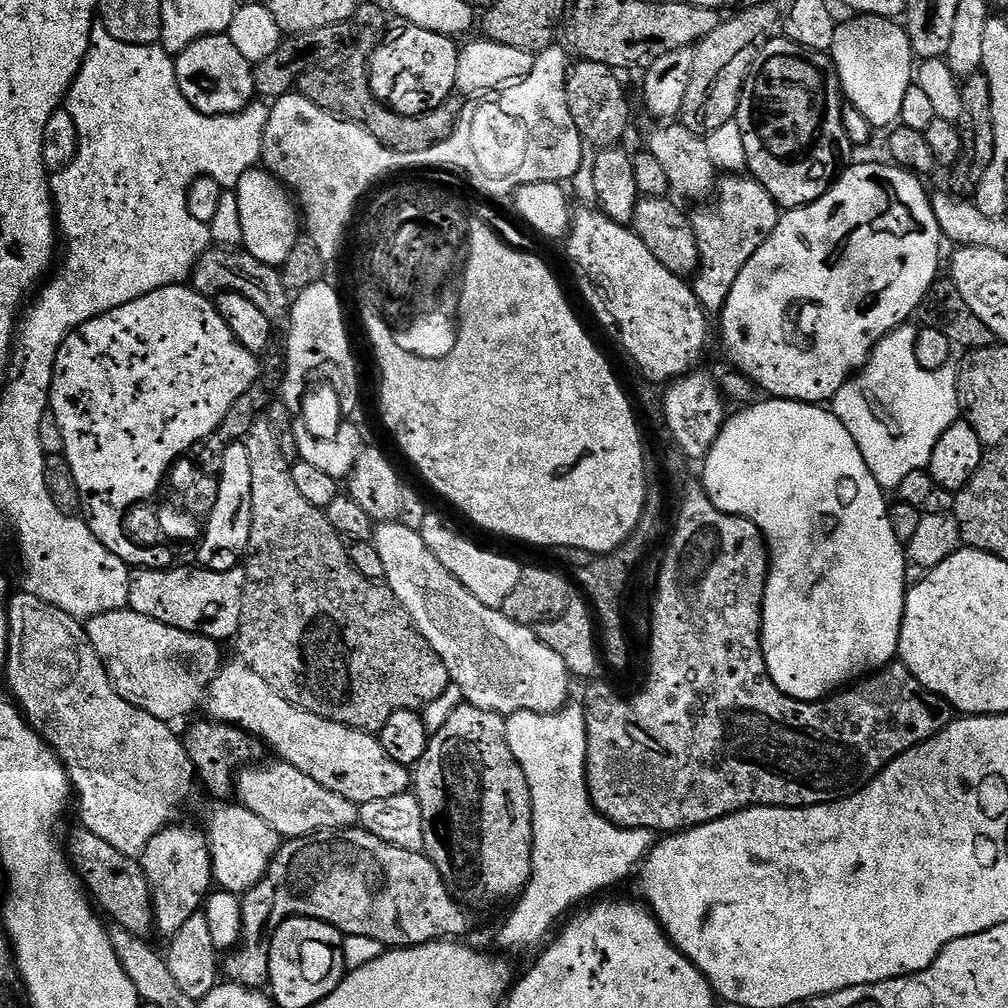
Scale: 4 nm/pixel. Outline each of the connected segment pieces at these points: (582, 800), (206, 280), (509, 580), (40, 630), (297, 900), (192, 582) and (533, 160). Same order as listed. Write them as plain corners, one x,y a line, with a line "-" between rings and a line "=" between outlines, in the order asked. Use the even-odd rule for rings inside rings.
569,702
556,712
516,712
507,721
510,750
530,786
532,876
511,905
508,921
497,930
496,944
500,948
528,948
577,906
591,901
595,892
622,883
631,872
633,875
658,836
645,828
620,828
592,804
586,774
588,735
579,703
=
209,250
194,266
190,286
198,294
209,298
221,296
223,292
242,294
242,298
250,298
250,302
254,302
254,306
258,306
266,318
280,322
287,321
290,316
290,292
283,285
280,275
279,267
258,262
258,258
243,250
=
434,514
426,516
419,533
426,542
430,554
434,554
434,558
438,558
438,562
442,562
442,566
446,566
446,570
450,570
450,574
454,574
454,578
460,585
466,590
470,590
470,594
474,594
474,598
478,598
478,602
482,602
482,606
503,609
510,590
514,590
514,586
518,586
522,564
511,560
508,556
499,556
496,552
487,552
486,549
479,548
474,541
459,536
452,528
447,528
443,518
434,516
=
23,590
17,592
17,596
15,593
7,604
8,657
6,658
6,666
2,670
2,676
8,679
7,691
10,693
16,707
20,709
24,719
27,720
28,726
33,728
38,735
44,737
48,747
64,763
64,769
68,771
68,781
72,784
75,807
76,804
80,807
79,823
87,828
89,832
98,834
98,838
102,838
102,842
110,842
110,846
114,846
114,850
133,858
139,857
145,846
150,842
150,838
154,838
154,834
158,834
162,829
173,823
174,817
172,815
175,814
176,807
192,792
194,769
188,757
188,752
184,748
184,741
179,735
175,736
172,733
173,725
169,721
154,718
154,714
146,714
146,710
138,710
138,706
126,702
116,693
108,677
108,671
105,670
104,664
98,658
94,646
88,641
88,633
81,621
46,602
42,602
42,598
38,598
34,594
=
359,826
285,839
264,877
249,892
243,893
240,905
240,943
225,955
228,957
223,957
222,972
231,983
257,990
268,984
268,973
262,970
262,966
267,965
272,936
282,926
282,922
293,916
326,922
344,936
374,938
374,942
382,942
388,950
411,948
414,944
428,944
431,940
464,938
467,932
476,928
476,920
472,917
475,915
454,899
451,890
444,884
442,874
438,874
438,866
434,866
429,856
423,852
402,850
402,846
390,846
390,842
374,838
374,834
=
195,566
196,568
138,568
130,571
130,594
128,608
142,614
146,618
154,618
154,622
162,622
171,628
189,632
195,636
204,636
217,642
231,641
240,630
242,618
242,594
244,593
244,574
239,567
229,572
215,572
212,566
=
563,47
544,48
533,59
532,68
521,80
509,83
501,96
494,102
504,114
514,118
524,118
526,138
526,160
518,176
512,178
512,186
550,182
560,184
570,182
582,163
583,143
580,131
570,118
570,106
566,106
566,82
570,71
569,53

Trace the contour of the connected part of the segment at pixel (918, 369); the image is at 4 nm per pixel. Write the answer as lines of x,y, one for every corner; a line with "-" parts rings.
909,322
886,334
886,338
882,338
868,356
864,367
846,381
842,390
838,390
838,394
830,402
831,412
850,432
850,438
854,438
870,474
876,479
878,486
885,490
899,489
906,474
925,471
934,454
934,446
938,446
938,438
942,438
944,431
951,424
957,423
961,415
960,399
956,396
953,381
936,380
940,378
933,378
922,370
922,366
918,366
918,360
914,358
917,331
917,325

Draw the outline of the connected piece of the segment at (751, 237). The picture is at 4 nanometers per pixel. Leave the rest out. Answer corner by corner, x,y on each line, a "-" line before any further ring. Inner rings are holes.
732,174
721,179
714,199
697,208
700,209
696,213
691,213
690,223
698,244
700,266
694,273
690,287
701,308
716,314
724,307
738,274
742,274
742,266
746,266
746,262
754,258
758,246
770,238
782,212
767,190
744,174

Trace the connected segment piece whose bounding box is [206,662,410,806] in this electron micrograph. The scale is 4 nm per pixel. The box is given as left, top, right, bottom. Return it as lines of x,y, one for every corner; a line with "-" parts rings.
225,663
217,672
206,693
207,715
221,724
232,724
249,736
268,744
283,763
305,772
318,786
326,786
334,794
342,794
350,802
362,805
378,802
378,798
394,798
409,791
410,772
403,768
386,750
373,733
347,728
344,724
318,718
301,708
295,708
273,688
266,686
247,664

